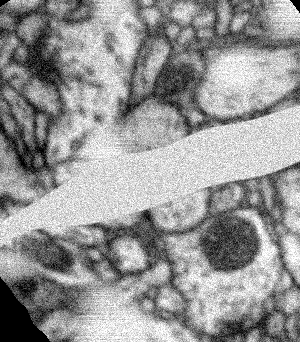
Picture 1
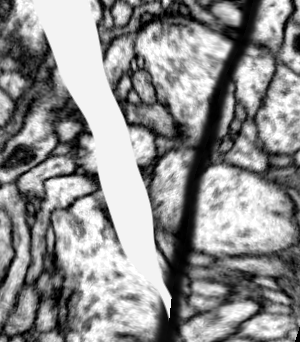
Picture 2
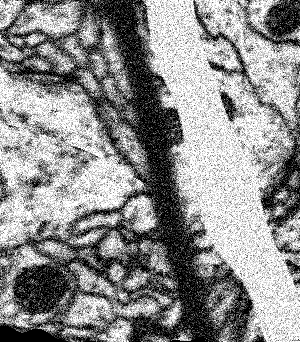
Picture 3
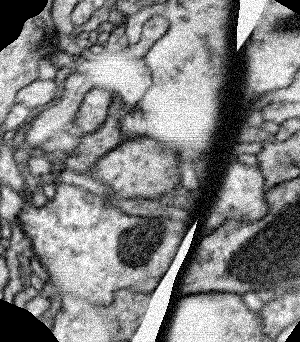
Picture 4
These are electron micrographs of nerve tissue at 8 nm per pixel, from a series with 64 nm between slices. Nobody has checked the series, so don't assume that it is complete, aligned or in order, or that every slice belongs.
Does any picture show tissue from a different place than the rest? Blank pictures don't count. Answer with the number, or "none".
none

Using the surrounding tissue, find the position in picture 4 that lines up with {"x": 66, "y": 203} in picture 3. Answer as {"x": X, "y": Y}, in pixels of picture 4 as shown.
{"x": 188, "y": 25}

